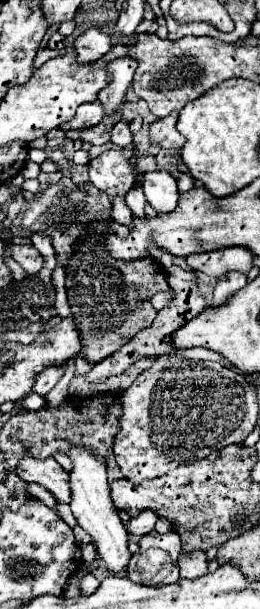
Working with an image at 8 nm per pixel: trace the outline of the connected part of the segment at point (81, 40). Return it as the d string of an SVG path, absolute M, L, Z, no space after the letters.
M99 29L99 35L79 35L75 39L75 51L79 63L91 63L101 59L111 49L111 37Z

